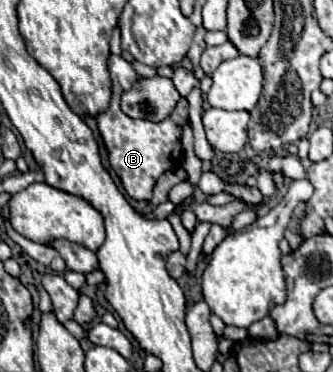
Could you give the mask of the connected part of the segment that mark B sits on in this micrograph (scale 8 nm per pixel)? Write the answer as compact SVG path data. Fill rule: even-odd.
M112 54L108 60L108 66L110 66L110 76L112 76L112 100L110 100L110 108L96 118L96 124L98 124L100 136L104 140L106 152L108 152L108 162L110 162L112 170L116 172L116 176L120 178L128 196L138 202L142 202L142 200L150 202L152 188L154 188L156 180L164 172L176 170L182 164L182 160L180 160L182 158L182 140L180 138L182 138L184 124L190 122L188 100L180 98L176 108L172 110L172 114L160 122L128 118L120 110L120 96L122 96L122 92L128 92L136 84L136 80L140 80L140 76L122 56Z

